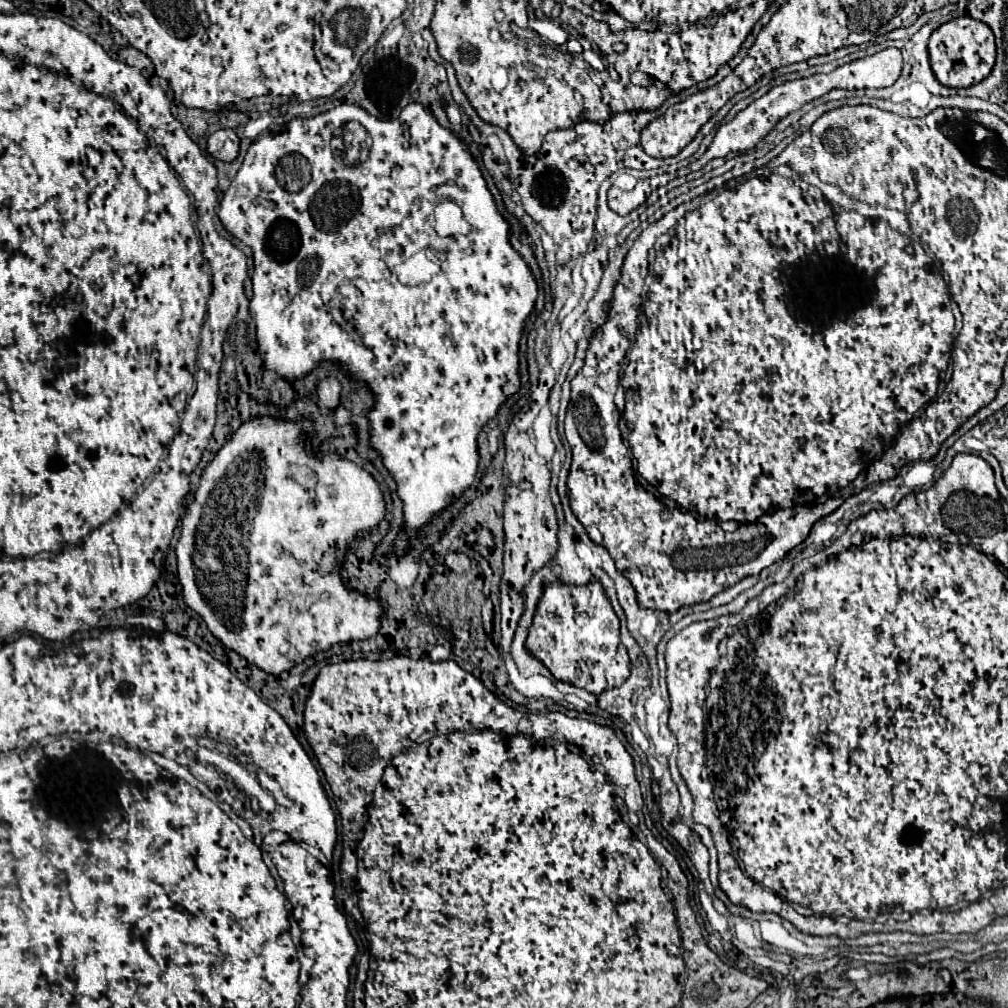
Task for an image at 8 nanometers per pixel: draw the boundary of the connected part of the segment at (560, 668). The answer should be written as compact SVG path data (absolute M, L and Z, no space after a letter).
M559 581L545 585L533 625L529 627L525 649L529 649L557 681L571 683L593 695L601 695L629 679L631 661L619 639L619 617L615 615L603 585L597 581L589 585L561 585Z

